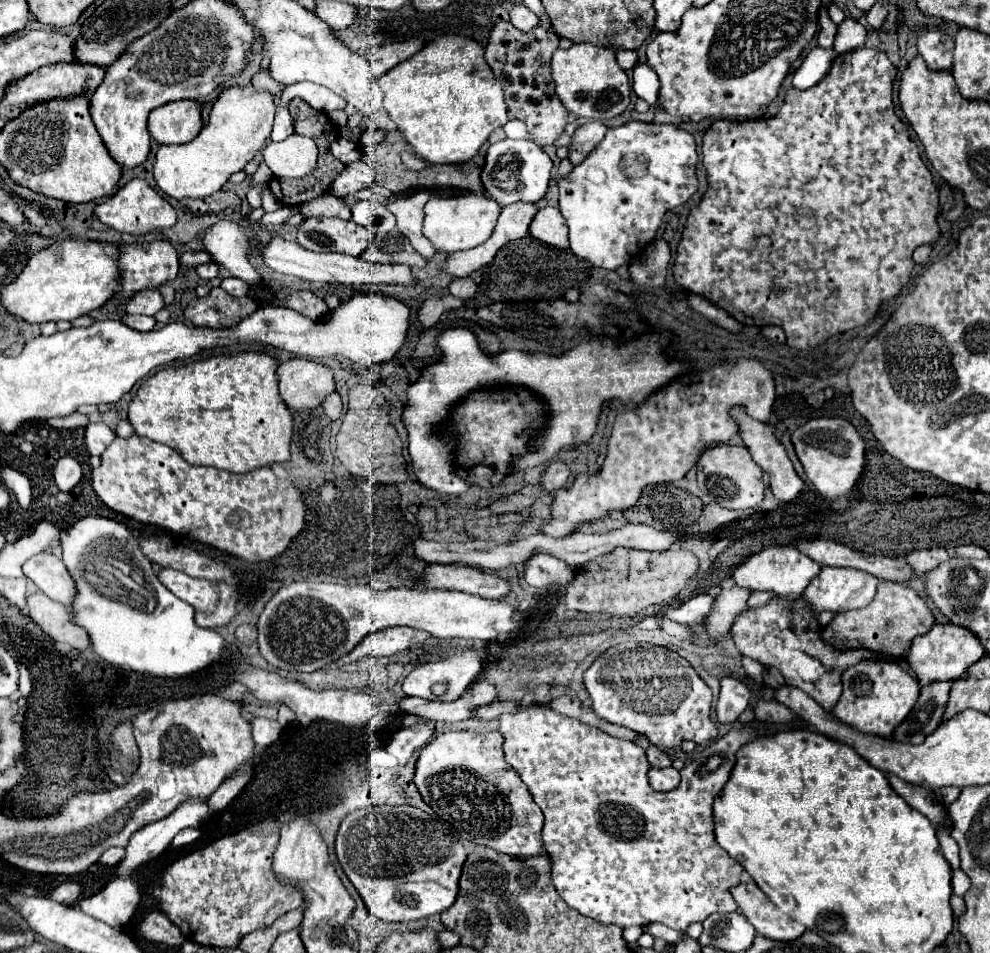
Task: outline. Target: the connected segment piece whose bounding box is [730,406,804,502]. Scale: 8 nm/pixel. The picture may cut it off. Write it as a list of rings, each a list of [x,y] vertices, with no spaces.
[[[742,406],[732,408],[732,410],[730,410],[730,418],[734,418],[734,422],[738,424],[738,428],[740,428],[740,438],[742,438],[742,442],[746,444],[746,448],[750,450],[754,462],[756,462],[764,472],[770,474],[770,490],[772,490],[772,494],[774,494],[778,500],[782,500],[782,502],[790,502],[792,498],[796,498],[798,492],[802,490],[804,482],[798,478],[798,474],[796,474],[796,470],[794,470],[790,458],[786,456],[786,448],[784,448],[784,446],[780,444],[780,440],[774,436],[774,426],[772,426],[770,422],[758,422],[758,420],[754,420],[752,416],[746,414],[746,410],[744,410]]]

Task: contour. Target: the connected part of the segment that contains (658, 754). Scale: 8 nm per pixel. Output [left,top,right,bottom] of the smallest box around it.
[646,746,672,768]

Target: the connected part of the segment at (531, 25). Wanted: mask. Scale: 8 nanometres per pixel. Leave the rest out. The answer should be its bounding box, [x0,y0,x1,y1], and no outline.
[510,6,538,32]

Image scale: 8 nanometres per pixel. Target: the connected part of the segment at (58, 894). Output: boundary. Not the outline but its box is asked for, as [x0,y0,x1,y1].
[52,882,80,906]

